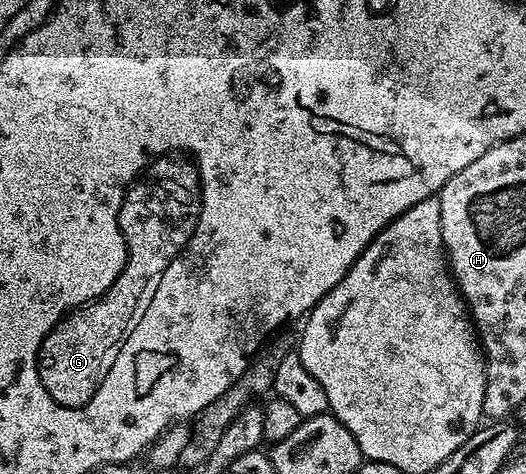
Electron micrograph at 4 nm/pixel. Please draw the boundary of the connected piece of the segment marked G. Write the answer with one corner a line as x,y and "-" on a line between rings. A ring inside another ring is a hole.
114,282
102,298
66,320
48,338
42,352
42,376
60,400
60,410
90,410
90,402
98,402
98,394
106,394
106,378
114,378
114,362
122,362
122,346
130,346
130,338
138,338
138,322
146,322
146,314
154,314
154,298
162,298
162,282

